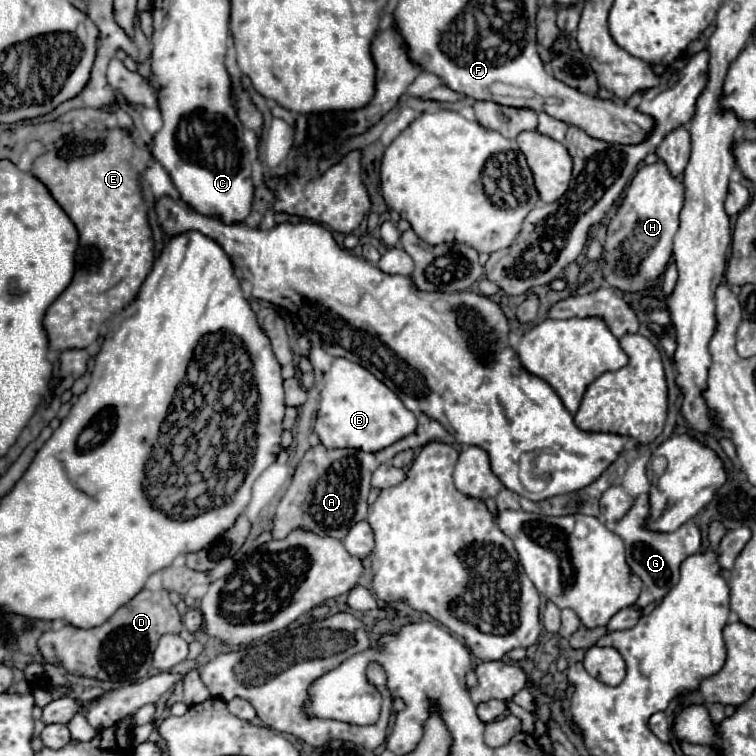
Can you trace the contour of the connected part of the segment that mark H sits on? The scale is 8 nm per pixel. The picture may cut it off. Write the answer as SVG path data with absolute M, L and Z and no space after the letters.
M664 161L642 165L624 193L624 201L608 225L608 239L602 253L602 271L608 285L622 291L642 293L656 283L672 255L672 239L678 231L678 215L684 203L684 185L670 173Z

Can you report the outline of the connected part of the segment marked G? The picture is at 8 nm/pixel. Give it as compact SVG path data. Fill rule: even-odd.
M640 495L630 513L626 513L626 517L622 517L622 521L616 523L614 533L618 533L626 545L626 563L632 571L632 575L636 575L642 581L642 589L640 595L636 599L636 603L632 605L634 609L644 609L646 605L650 605L652 601L662 599L670 589L674 589L674 585L678 583L678 567L680 563L692 555L698 553L702 547L702 537L698 527L692 521L686 521L682 527L678 527L672 533L658 533L652 529L646 529L646 521L650 517L650 505L648 505L648 495Z

